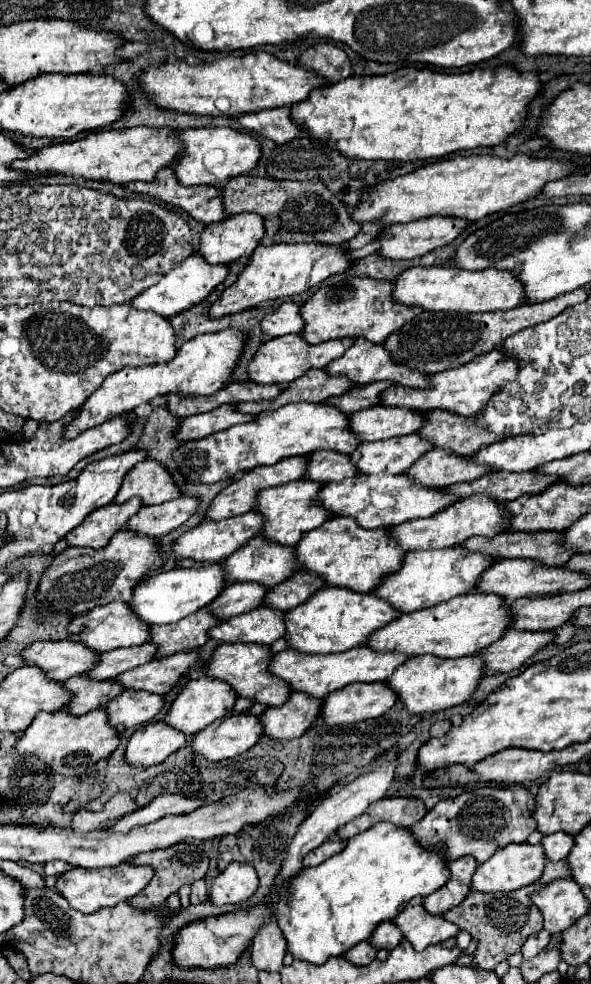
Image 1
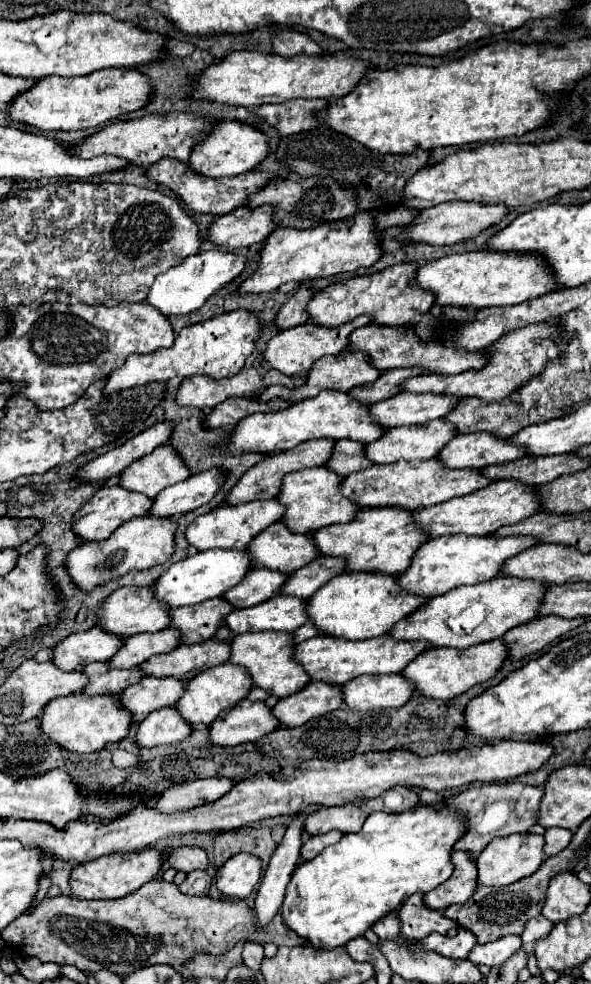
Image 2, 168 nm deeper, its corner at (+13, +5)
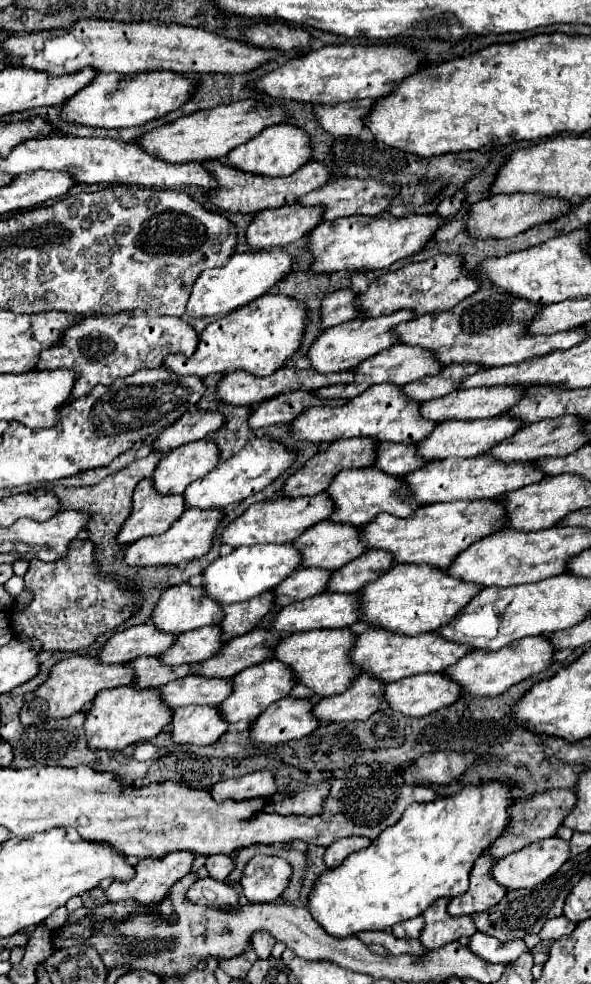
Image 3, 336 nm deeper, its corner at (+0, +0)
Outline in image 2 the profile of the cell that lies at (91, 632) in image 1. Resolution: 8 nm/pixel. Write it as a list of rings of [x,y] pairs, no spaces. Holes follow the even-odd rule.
[[[137,585],[117,589],[111,597],[107,597],[101,603],[101,609],[97,615],[99,615],[97,625],[119,637],[131,637],[137,633],[155,633],[155,631],[161,631],[171,625],[169,609],[165,605],[159,605],[159,601],[155,601],[155,597],[151,597],[151,587],[137,587]]]

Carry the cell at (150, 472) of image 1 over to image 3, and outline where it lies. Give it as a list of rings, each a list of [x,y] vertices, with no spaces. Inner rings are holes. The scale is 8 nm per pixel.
[[[196,440],[178,446],[158,462],[152,482],[158,494],[182,494],[188,484],[204,478],[218,464],[218,448],[212,440]]]

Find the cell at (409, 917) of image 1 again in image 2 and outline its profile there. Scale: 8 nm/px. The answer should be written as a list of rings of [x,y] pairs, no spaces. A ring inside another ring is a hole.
[[[421,893],[411,895],[399,907],[399,917],[401,917],[401,935],[407,939],[423,939],[431,933],[445,935],[449,929],[457,927],[457,923],[451,921],[449,917],[443,917],[441,911],[429,909]]]

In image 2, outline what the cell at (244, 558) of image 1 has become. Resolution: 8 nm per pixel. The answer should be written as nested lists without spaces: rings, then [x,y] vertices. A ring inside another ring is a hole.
[[[283,521],[267,527],[251,541],[247,549],[251,551],[255,565],[277,569],[287,575],[295,573],[297,569],[309,565],[313,559],[319,557],[319,553],[315,553],[315,543],[311,541],[311,535],[291,533],[289,529],[285,529]]]

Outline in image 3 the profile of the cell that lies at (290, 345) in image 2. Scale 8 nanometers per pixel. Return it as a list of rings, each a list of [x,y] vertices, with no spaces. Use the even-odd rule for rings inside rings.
[[[398,310],[390,316],[380,316],[380,318],[354,318],[350,322],[332,326],[328,330],[324,330],[308,348],[306,358],[310,360],[310,368],[320,372],[320,374],[328,374],[328,372],[344,372],[344,370],[352,370],[352,366],[356,366],[356,362],[362,362],[364,358],[368,358],[370,354],[378,354],[380,350],[386,350],[388,346],[392,346],[396,342],[392,328],[400,322],[412,320],[412,312],[410,310]]]

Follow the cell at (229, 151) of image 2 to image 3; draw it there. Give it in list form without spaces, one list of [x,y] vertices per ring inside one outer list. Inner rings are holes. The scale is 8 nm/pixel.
[[[274,124],[262,130],[258,136],[248,140],[246,144],[234,148],[228,152],[226,160],[232,168],[258,174],[258,176],[288,176],[296,172],[304,162],[308,162],[312,156],[312,148],[308,144],[308,134],[300,128],[288,126],[288,124]]]

